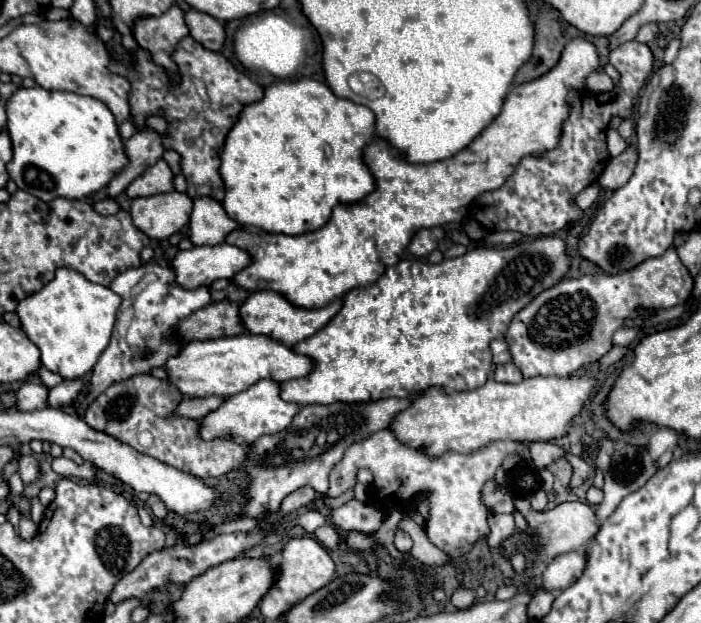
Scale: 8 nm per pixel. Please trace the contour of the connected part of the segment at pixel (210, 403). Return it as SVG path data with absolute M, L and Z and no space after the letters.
M207 396L203 400L199 400L199 398L185 398L179 404L179 408L175 410L175 414L183 416L183 418L199 420L199 418L207 416L207 412L213 412L215 408L219 408L219 404L223 404L223 402L225 402L225 398L221 398L221 396Z

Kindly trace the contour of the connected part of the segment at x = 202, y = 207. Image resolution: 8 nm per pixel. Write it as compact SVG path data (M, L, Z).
M207 196L193 200L193 214L191 214L191 242L193 244L197 244L197 246L203 246L203 244L221 244L237 228L247 230L245 226L237 224L235 220L229 220L229 216L225 214L223 206L217 200L211 200Z

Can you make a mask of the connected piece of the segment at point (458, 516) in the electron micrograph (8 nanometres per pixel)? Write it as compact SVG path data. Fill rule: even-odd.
M383 430L383 432L375 432L371 434L367 440L359 442L359 444L353 444L351 448L347 448L343 460L331 470L331 486L329 486L329 492L327 496L341 496L345 490L353 488L355 486L355 476L357 476L357 470L359 468L367 468L373 472L375 480L371 484L371 494L387 508L387 512L391 512L393 508L397 510L407 510L409 508L409 502L415 498L415 496L421 496L421 494L431 494L429 496L429 508L431 508L431 516L427 520L427 536L429 540L441 548L443 552L447 552L449 556L459 556L459 554L465 554L477 540L481 538L487 538L489 536L489 524L487 524L487 508L485 504L481 502L481 486L487 482L487 480L493 480L495 478L495 472L497 468L501 466L503 458L509 454L509 452L523 452L523 444L521 442L503 442L503 440L497 440L497 442L491 442L475 452L469 452L467 456L465 454L459 454L459 452L445 452L443 456L427 456L423 450L419 448L409 448L407 444L403 444L401 440L395 438L395 434L391 430Z

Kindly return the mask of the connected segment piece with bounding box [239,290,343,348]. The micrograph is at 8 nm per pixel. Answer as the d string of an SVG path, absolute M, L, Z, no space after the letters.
M261 290L261 292L253 292L247 298L247 302L241 306L239 312L241 312L247 332L271 336L275 340L281 340L285 346L293 348L297 342L301 342L301 340L313 336L317 330L321 330L341 310L341 306L343 306L343 298L337 298L323 308L299 308L299 306L293 306L285 296L281 296L273 290Z

